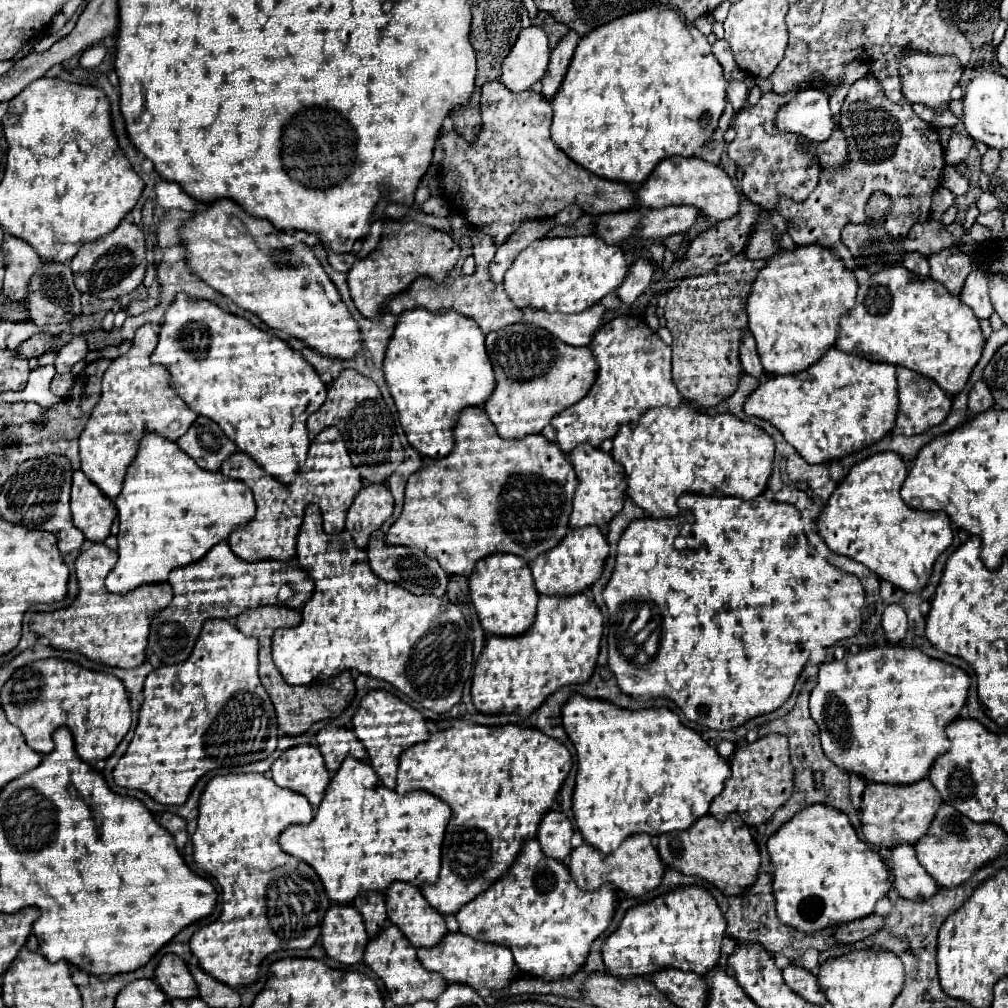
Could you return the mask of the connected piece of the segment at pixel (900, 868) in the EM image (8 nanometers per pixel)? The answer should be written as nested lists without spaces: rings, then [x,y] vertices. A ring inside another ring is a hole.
[[[898,845],[892,851],[894,863],[894,889],[902,899],[910,901],[924,901],[930,895],[936,895],[938,883],[926,873],[926,869],[918,863],[916,851],[912,845]]]

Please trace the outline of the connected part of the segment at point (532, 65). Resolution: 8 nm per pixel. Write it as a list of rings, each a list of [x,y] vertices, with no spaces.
[[[528,27],[520,31],[516,45],[510,49],[502,63],[500,81],[516,93],[528,91],[536,81],[542,79],[550,61],[548,37],[540,27]]]

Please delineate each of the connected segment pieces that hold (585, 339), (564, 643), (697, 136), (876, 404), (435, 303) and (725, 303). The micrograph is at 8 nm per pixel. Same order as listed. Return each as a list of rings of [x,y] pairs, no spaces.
[[[594,305],[592,309],[586,309],[578,315],[558,315],[558,313],[532,311],[532,309],[526,309],[522,313],[524,313],[526,323],[544,327],[560,341],[566,341],[566,343],[578,345],[578,347],[584,347],[584,345],[588,347],[594,337],[594,331],[598,331],[598,327],[604,325],[604,307],[602,305]]]
[[[584,593],[572,595],[572,597],[540,595],[536,621],[528,633],[518,635],[518,637],[490,637],[486,641],[486,647],[474,667],[474,679],[472,679],[474,707],[484,715],[518,713],[526,717],[526,715],[532,715],[560,687],[586,683],[592,677],[594,667],[596,667],[602,629],[604,629],[602,613],[588,595]]]
[[[642,9],[638,13],[630,13],[624,17],[618,17],[594,31],[590,31],[590,35],[582,37],[572,63],[568,67],[568,73],[562,81],[562,87],[558,89],[558,95],[552,99],[552,109],[554,109],[554,123],[552,123],[552,139],[556,143],[558,149],[562,149],[570,159],[574,159],[578,165],[586,167],[588,171],[592,171],[594,175],[602,177],[602,179],[610,179],[610,181],[620,181],[620,183],[644,183],[648,179],[648,175],[654,171],[654,167],[666,159],[666,157],[692,157],[714,133],[718,119],[724,111],[726,105],[726,79],[722,75],[722,67],[720,63],[714,59],[712,55],[712,45],[708,43],[708,39],[690,23],[686,25],[684,21],[680,21],[678,13],[674,9]]]
[[[832,347],[810,369],[798,375],[770,377],[762,383],[748,397],[744,413],[772,423],[806,463],[830,463],[892,433],[898,413],[896,367],[872,363]]]
[[[477,231],[471,237],[471,240],[476,262],[476,273],[474,275],[470,275],[470,277],[462,275],[456,281],[452,281],[450,287],[446,287],[446,283],[432,283],[430,279],[420,277],[412,283],[412,287],[406,293],[400,293],[400,295],[392,297],[392,301],[386,305],[386,311],[394,313],[394,315],[400,315],[402,311],[408,311],[408,309],[414,309],[414,307],[426,307],[428,311],[450,311],[450,309],[454,309],[460,315],[466,315],[466,317],[474,319],[484,335],[488,335],[490,331],[498,331],[506,325],[514,325],[514,323],[522,321],[522,313],[514,307],[514,303],[510,303],[504,289],[490,279],[488,263],[496,255],[494,239],[490,239],[490,235],[486,235],[482,231]]]
[[[720,267],[698,279],[688,279],[686,285],[680,283],[668,293],[664,317],[674,337],[672,379],[686,401],[710,409],[728,399],[738,387],[738,375],[742,375],[740,343],[742,333],[748,329],[746,295],[750,295],[750,285],[752,279],[746,283],[744,273],[726,273]]]

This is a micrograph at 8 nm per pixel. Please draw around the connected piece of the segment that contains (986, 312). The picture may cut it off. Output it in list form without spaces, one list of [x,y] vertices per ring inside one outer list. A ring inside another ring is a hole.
[[[972,271],[964,283],[960,301],[968,305],[978,319],[990,319],[994,307],[988,297],[988,275],[982,271]]]

